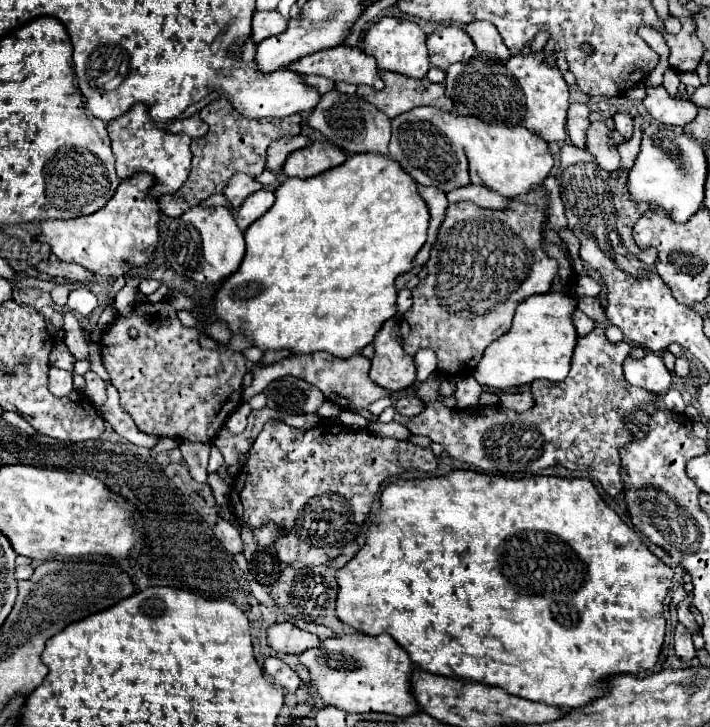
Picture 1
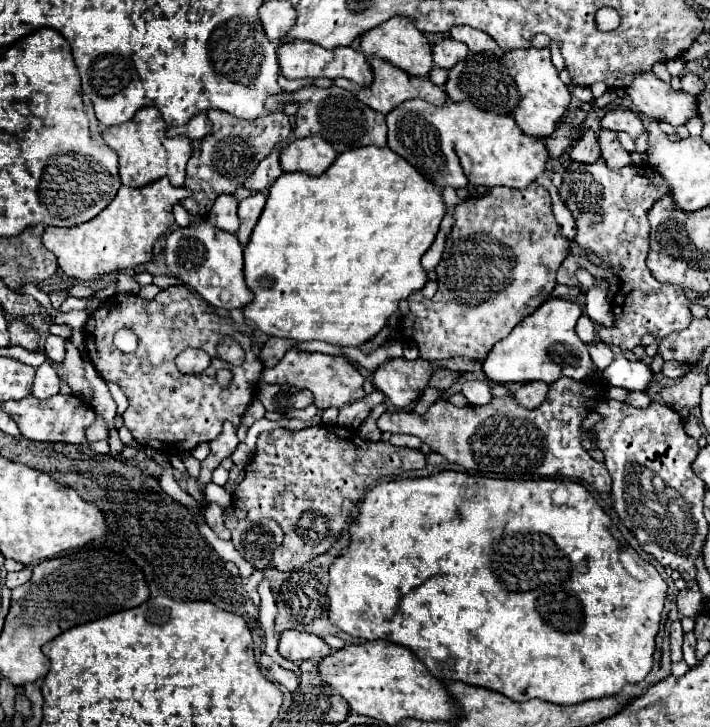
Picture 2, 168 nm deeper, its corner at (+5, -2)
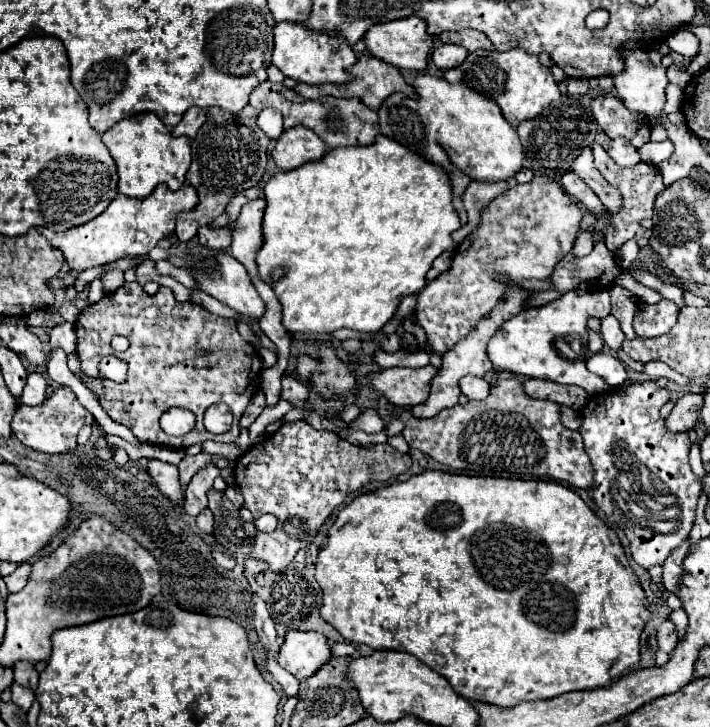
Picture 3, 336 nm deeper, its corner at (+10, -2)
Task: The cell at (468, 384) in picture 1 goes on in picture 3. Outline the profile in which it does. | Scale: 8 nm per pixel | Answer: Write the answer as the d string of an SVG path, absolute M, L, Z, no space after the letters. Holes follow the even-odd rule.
M464 376L460 380L460 390L470 400L484 400L490 394L490 384L478 376Z

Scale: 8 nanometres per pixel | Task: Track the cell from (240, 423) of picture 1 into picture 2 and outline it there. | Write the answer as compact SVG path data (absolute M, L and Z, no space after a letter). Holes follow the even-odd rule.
M225 422L221 434L209 444L211 446L209 456L201 462L201 474L199 474L199 480L197 480L201 490L203 490L203 486L207 482L211 482L211 472L221 464L221 460L227 458L227 456L231 456L235 452L237 444L239 444L239 440L237 440L237 432L235 432L233 424Z

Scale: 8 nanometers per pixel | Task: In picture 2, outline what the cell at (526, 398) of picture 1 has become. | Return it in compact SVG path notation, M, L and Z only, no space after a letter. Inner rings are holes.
M529 382L529 384L523 384L517 392L515 392L515 402L519 402L521 406L533 410L537 408L545 396L547 396L547 384L545 382Z

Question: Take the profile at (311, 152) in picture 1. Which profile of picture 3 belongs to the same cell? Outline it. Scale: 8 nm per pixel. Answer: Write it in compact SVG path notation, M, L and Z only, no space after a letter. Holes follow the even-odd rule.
M294 126L280 134L272 158L282 170L294 170L306 162L320 160L328 146L306 126Z

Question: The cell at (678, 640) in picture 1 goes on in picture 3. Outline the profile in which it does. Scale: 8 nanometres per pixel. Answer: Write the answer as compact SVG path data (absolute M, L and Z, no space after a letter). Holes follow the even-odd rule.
M664 620L664 622L658 626L656 640L658 640L658 648L664 650L666 654L670 654L670 652L676 648L676 644L678 644L676 626L674 626L670 620Z

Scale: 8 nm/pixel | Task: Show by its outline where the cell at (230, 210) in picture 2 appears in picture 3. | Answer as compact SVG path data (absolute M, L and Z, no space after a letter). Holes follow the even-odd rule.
M202 226L198 230L198 242L208 248L208 250L228 250L232 236L228 228L218 228L218 230L210 230L208 226Z

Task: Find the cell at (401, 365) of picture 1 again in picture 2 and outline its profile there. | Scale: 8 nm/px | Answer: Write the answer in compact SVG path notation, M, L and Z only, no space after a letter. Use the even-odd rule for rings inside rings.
M391 358L373 372L373 384L397 408L405 408L413 404L415 398L425 390L431 376L433 366L423 358L417 360Z

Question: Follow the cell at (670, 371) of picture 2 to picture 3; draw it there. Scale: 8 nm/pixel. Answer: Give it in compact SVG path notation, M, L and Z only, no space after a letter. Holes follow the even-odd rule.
M648 362L648 364L644 364L644 370L642 370L642 372L644 372L644 374L648 374L648 378L650 378L650 380L666 378L666 380L676 382L676 384L680 384L680 386L688 386L688 384L690 384L690 380L688 380L688 378L684 378L684 376L682 376L682 374L678 374L676 370L668 368L664 362Z

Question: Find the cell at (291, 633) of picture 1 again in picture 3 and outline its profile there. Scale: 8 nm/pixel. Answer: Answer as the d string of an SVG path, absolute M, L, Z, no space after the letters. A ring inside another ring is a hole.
M292 630L286 634L280 648L278 664L298 680L306 680L316 674L316 670L320 670L328 658L332 658L332 652L324 634Z

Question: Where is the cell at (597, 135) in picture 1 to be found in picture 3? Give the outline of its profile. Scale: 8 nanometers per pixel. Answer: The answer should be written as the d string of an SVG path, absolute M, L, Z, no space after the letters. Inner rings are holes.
M626 138L612 140L612 146L610 146L608 154L618 166L634 166L634 164L640 162L638 148L634 148Z

